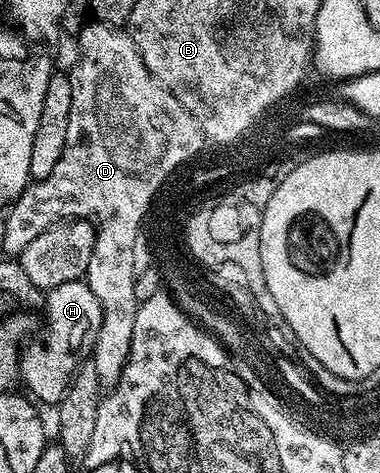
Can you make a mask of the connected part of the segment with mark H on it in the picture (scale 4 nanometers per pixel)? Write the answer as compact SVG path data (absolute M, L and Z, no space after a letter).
M87 280L62 283L47 290L42 310L44 338L41 341L29 340L20 354L20 381L37 402L45 401L51 407L59 406L68 384L76 376L77 368L81 364L80 356L93 352L96 332L99 331L103 318L104 312L98 303L98 295L90 291Z

